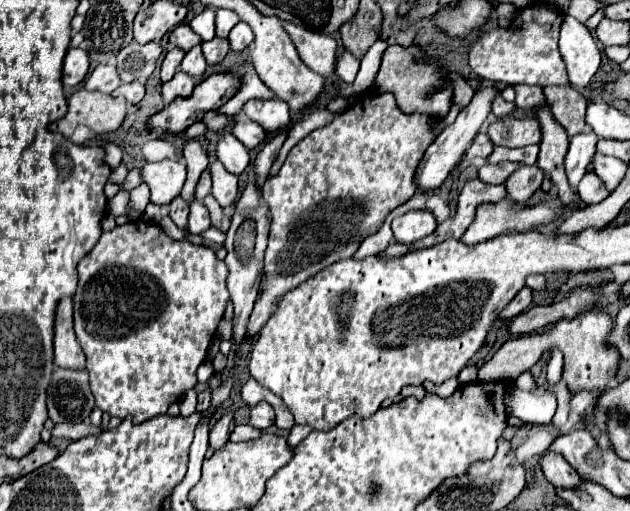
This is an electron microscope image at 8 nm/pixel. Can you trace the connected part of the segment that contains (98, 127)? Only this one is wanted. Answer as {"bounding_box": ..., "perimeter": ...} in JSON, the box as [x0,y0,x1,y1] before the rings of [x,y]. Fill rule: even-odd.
{"bounding_box":[50,88,126,138],"perimeter":[[[86,88],[76,90],[68,102],[68,114],[50,124],[52,132],[60,132],[70,138],[78,124],[88,126],[96,134],[114,132],[120,128],[126,116],[126,98],[110,96],[104,92],[90,92]]]}

